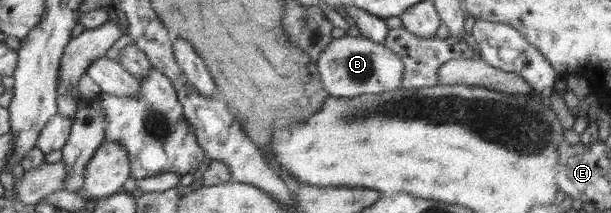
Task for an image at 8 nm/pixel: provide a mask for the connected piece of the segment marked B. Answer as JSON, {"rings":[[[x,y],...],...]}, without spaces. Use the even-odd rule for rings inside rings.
{"rings":[[[361,35],[334,38],[318,58],[318,69],[330,96],[345,98],[401,90],[406,71],[399,54],[387,48],[383,42]]]}

